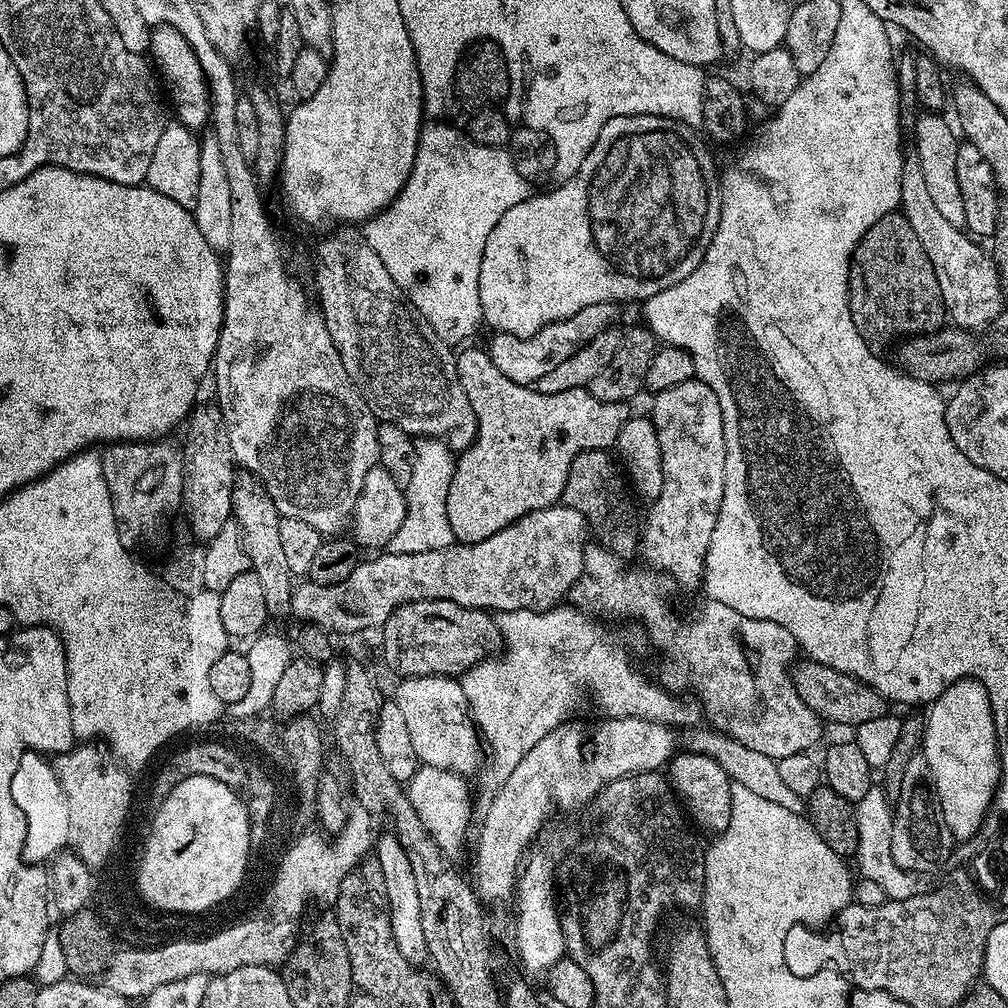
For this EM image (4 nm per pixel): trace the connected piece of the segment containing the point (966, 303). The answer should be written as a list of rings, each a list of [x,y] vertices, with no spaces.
[[[914,154],[905,155],[904,158],[900,208],[906,222],[910,222],[911,228],[914,229],[918,242],[922,242],[922,250],[926,250],[930,266],[934,266],[947,319],[958,328],[987,329],[1006,308],[1006,297],[1000,289],[998,270],[991,255],[987,251],[980,252],[979,246],[976,245],[979,243],[964,228],[950,226],[950,222],[946,222],[946,217],[938,211],[936,203],[928,193],[922,166]]]

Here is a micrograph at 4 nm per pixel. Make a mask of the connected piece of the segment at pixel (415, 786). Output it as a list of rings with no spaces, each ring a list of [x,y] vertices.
[[[425,764],[417,770],[414,778],[406,781],[406,791],[414,810],[418,810],[418,818],[422,818],[422,826],[438,842],[438,846],[445,854],[453,854],[464,844],[464,839],[468,836],[468,823],[472,820],[472,796],[468,793],[469,781],[465,777],[458,775],[457,772],[442,770],[438,766]]]

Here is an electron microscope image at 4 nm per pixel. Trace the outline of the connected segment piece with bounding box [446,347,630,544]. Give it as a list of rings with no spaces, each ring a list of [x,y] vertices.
[[[461,347],[455,353],[458,378],[476,419],[476,437],[469,448],[456,456],[454,478],[446,496],[446,516],[455,539],[462,544],[473,544],[498,534],[500,527],[510,526],[525,512],[550,508],[561,503],[568,481],[568,467],[583,452],[608,450],[615,445],[620,428],[630,419],[629,405],[594,398],[587,388],[566,390],[564,394],[542,394],[535,387],[510,382],[498,366],[486,355],[485,349]]]

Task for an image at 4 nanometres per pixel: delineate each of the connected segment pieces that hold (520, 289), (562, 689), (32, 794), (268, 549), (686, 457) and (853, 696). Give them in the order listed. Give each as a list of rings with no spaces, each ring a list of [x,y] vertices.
[[[615,116],[602,126],[594,146],[589,148],[580,169],[569,180],[563,181],[561,188],[552,188],[545,196],[530,194],[522,202],[510,206],[502,218],[490,230],[482,250],[482,266],[478,274],[478,298],[480,314],[485,325],[492,327],[493,333],[505,332],[515,336],[538,334],[542,326],[550,326],[559,320],[586,310],[591,304],[615,304],[624,300],[646,302],[654,294],[682,282],[700,265],[720,221],[720,177],[721,169],[716,169],[716,160],[710,149],[704,145],[705,137],[689,124],[671,120],[668,116]]]
[[[557,606],[545,612],[510,610],[499,613],[502,655],[475,664],[470,671],[459,677],[468,706],[472,709],[472,718],[487,748],[486,763],[478,779],[488,794],[496,793],[506,778],[514,774],[514,766],[518,766],[518,762],[522,762],[522,758],[526,758],[534,746],[547,740],[559,724],[571,717],[568,715],[587,692],[592,695],[597,710],[604,712],[600,714],[613,720],[646,718],[669,726],[696,726],[701,723],[702,712],[695,703],[687,704],[684,698],[673,694],[655,679],[647,680],[638,669],[628,665],[628,652],[623,642],[604,625],[607,623],[575,606],[564,607]]]
[[[24,752],[15,768],[14,778],[11,779],[11,796],[27,820],[23,860],[28,864],[38,866],[67,848],[76,851],[80,847],[80,840],[74,838],[72,800],[68,800],[68,788],[64,788],[65,779],[66,773],[60,772],[59,762],[54,760],[52,763],[39,752]]]
[[[241,471],[236,477],[232,487],[232,514],[242,530],[242,546],[246,546],[246,558],[250,558],[250,570],[260,579],[269,617],[287,613],[292,603],[294,577],[278,534],[282,517],[262,481],[250,472]]]
[[[698,379],[681,382],[679,386],[670,386],[670,390],[662,390],[661,392],[655,393],[653,400],[656,401],[652,404],[650,419],[652,425],[656,427],[658,446],[662,454],[662,492],[658,494],[656,500],[651,501],[649,508],[652,509],[648,512],[648,520],[646,516],[646,519],[643,521],[639,551],[642,553],[642,556],[644,552],[645,561],[643,560],[643,563],[649,569],[663,574],[669,581],[671,581],[670,579],[677,580],[684,588],[692,588],[695,584],[699,585],[704,578],[706,554],[710,550],[710,538],[716,529],[718,514],[720,513],[720,506],[722,504],[722,494],[724,493],[724,486],[726,484],[726,438],[724,437],[724,427],[722,426],[722,406],[718,406],[718,394],[714,394],[714,390],[710,390],[710,386],[706,386],[706,382]]]
[[[804,658],[791,669],[791,673],[798,698],[802,698],[802,702],[806,702],[806,706],[810,706],[810,710],[814,710],[814,714],[818,714],[820,719],[829,725],[855,726],[862,722],[870,722],[870,718],[889,715],[889,701],[878,695],[866,682],[850,674],[842,674],[842,670],[834,670],[830,666]]]

